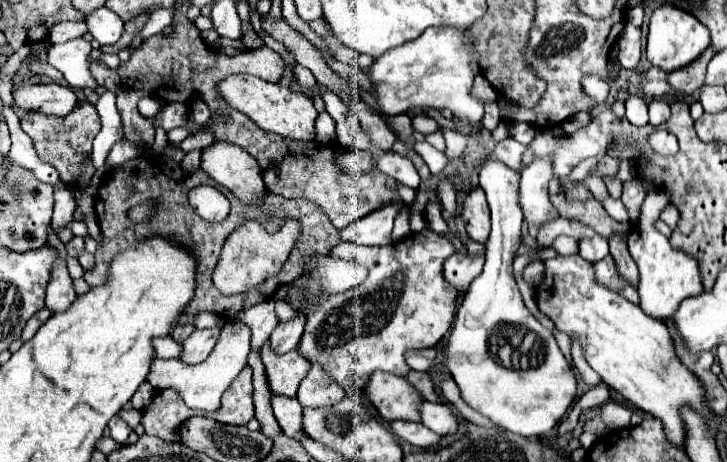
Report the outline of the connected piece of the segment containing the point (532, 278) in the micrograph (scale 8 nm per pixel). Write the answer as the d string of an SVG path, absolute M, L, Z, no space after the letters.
M532 262L532 264L529 264L524 268L522 273L523 279L529 283L538 285L541 281L544 269L543 262Z

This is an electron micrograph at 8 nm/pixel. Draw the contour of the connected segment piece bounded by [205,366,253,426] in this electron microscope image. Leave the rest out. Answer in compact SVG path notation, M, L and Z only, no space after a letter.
M245 366L245 370L225 390L219 410L205 412L205 416L213 418L217 422L223 422L223 424L243 426L243 424L247 424L253 418L251 394L253 394L251 370L249 370L249 366Z

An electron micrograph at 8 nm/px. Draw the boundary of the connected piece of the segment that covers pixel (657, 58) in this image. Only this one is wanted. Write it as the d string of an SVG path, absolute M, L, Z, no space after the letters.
M667 4L653 12L649 24L649 38L647 38L647 60L655 68L661 68L665 72L685 68L691 62L695 62L709 48L709 44L711 44L709 30L691 14Z

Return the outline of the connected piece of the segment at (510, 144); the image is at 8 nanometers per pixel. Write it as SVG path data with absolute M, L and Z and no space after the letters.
M505 138L503 142L495 144L493 152L491 152L487 158L499 160L499 162L503 162L503 164L509 166L509 168L519 170L519 168L521 168L523 152L525 152L525 146L523 146L523 144L519 144L519 142L513 140L513 138Z

